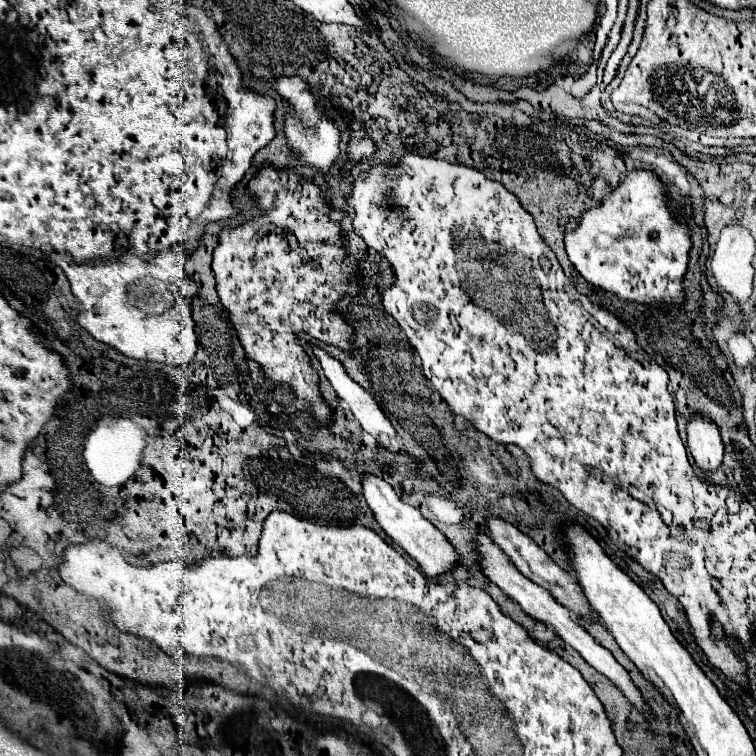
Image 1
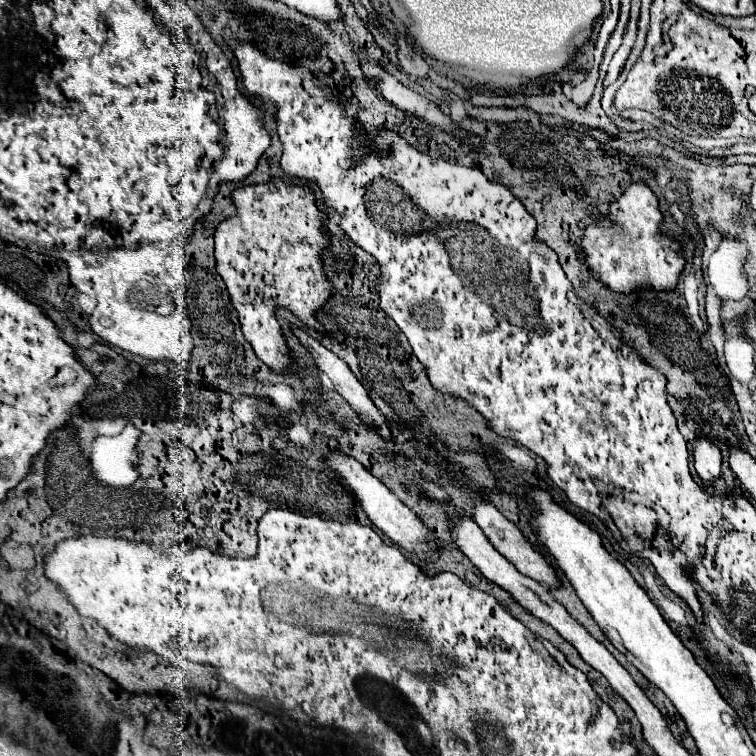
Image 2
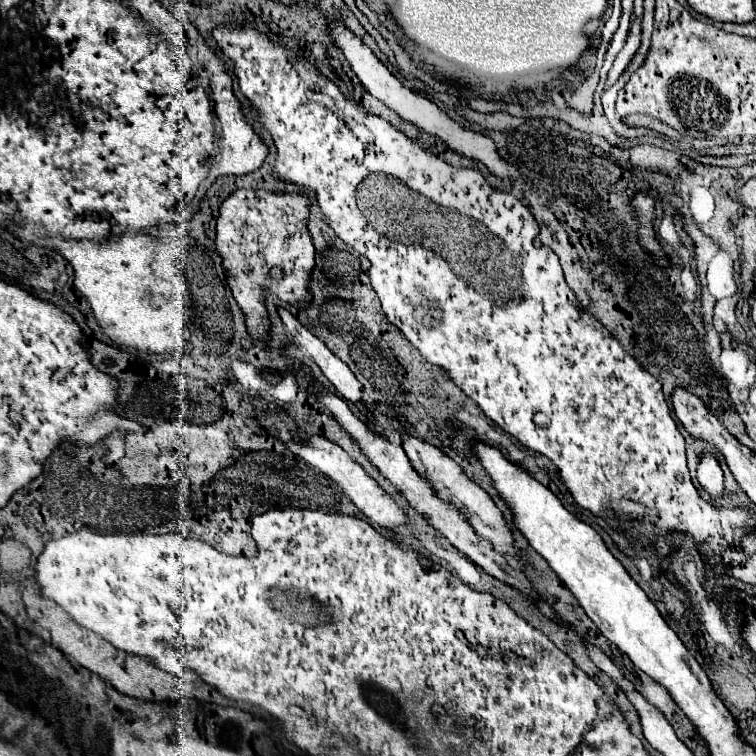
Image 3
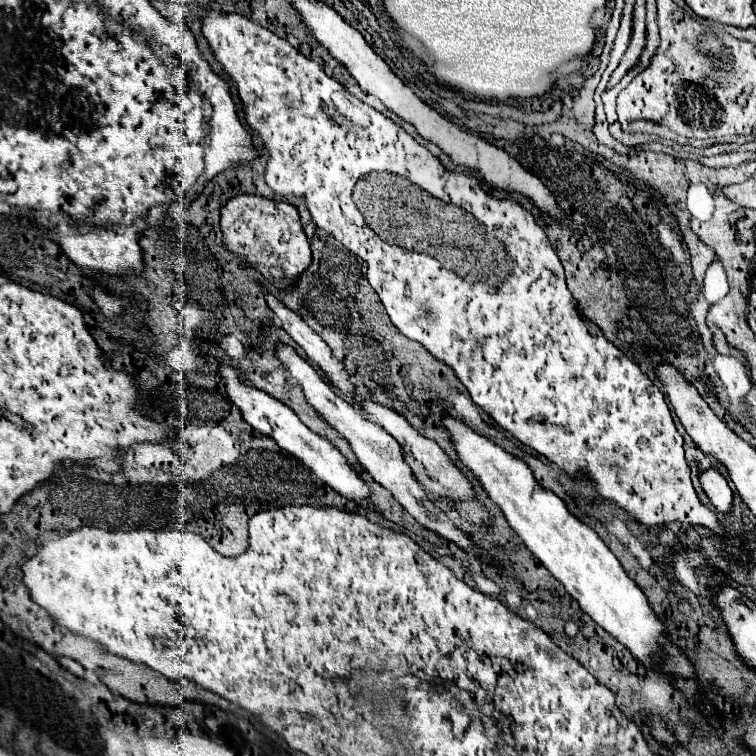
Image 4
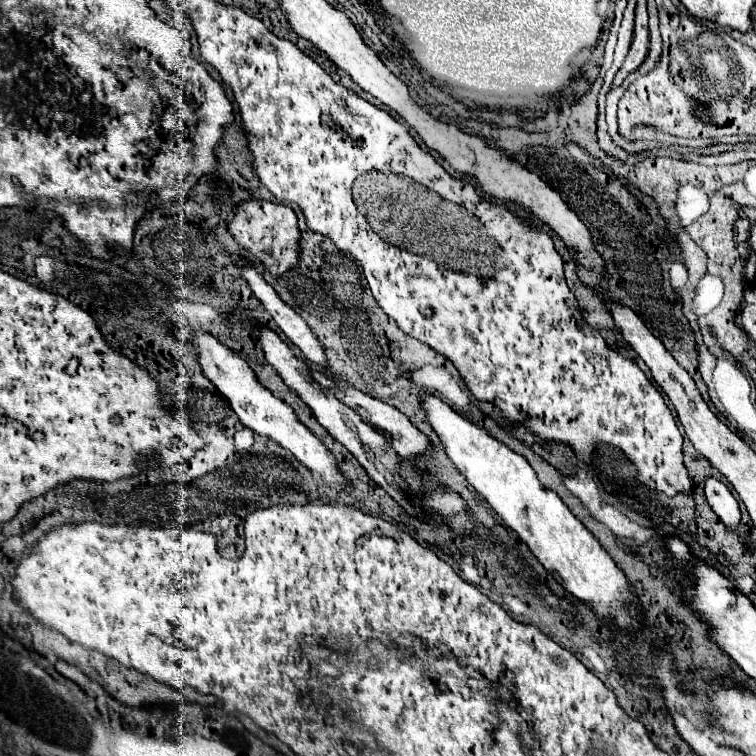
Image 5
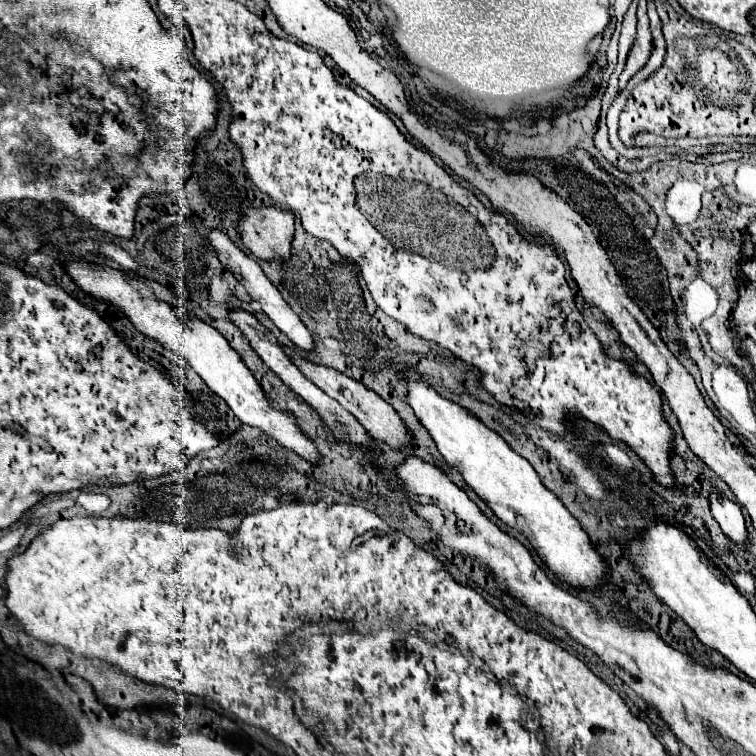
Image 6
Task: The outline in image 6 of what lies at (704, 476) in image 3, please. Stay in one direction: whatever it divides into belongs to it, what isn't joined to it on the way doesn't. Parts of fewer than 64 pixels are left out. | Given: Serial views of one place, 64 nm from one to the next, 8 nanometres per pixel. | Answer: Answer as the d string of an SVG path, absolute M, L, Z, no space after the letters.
M710 488L710 494L708 494L708 500L710 500L710 510L712 510L712 516L718 520L720 528L724 530L724 534L738 542L738 544L744 544L748 542L746 538L746 526L744 526L744 516L742 516L742 510L740 506L728 498L724 492L720 492L718 488Z

